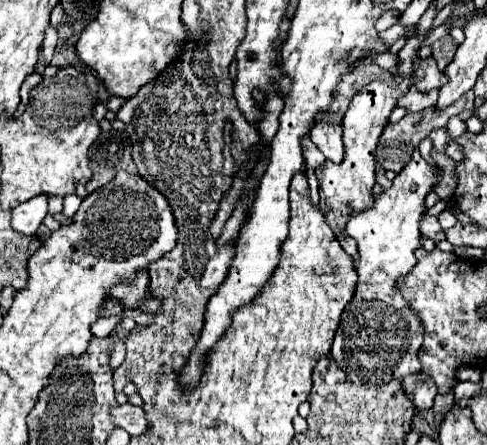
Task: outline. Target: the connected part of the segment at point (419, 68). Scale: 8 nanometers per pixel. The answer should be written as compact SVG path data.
M418 58L414 62L414 86L418 86L418 90L428 92L432 88L442 88L446 84L446 74L442 70L438 70L436 60L430 58Z

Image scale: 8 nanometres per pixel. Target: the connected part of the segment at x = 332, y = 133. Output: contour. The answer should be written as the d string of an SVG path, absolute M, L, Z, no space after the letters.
M320 122L310 130L310 138L318 146L318 150L326 156L326 160L332 160L334 164L342 162L342 158L344 158L342 126Z

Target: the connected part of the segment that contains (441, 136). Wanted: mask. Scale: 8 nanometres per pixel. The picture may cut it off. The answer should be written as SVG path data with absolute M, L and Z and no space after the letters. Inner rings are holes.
M438 128L438 130L434 130L434 132L430 134L430 138L432 138L433 149L436 152L444 152L444 148L446 148L448 140L452 140L452 138L446 134L446 130L444 130L444 128Z

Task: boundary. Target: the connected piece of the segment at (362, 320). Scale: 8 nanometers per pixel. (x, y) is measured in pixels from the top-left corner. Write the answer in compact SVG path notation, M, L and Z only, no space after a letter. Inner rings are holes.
M418 148L412 160L392 180L392 186L376 196L368 210L352 210L346 234L358 244L360 260L356 262L358 288L350 306L342 312L330 356L342 366L354 384L382 384L390 378L404 378L422 370L418 350L424 340L420 316L396 290L396 278L404 276L416 264L414 252L422 248L420 220L426 214L426 196L440 182L442 174L436 164L428 164Z

